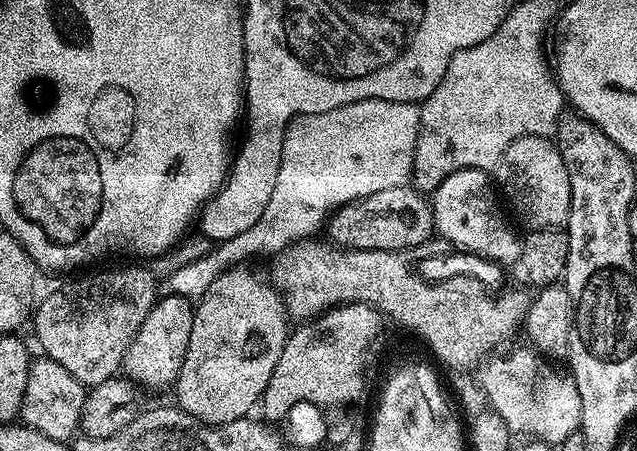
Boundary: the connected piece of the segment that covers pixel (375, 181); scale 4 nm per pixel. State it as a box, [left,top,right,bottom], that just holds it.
[158,99,421,301]

